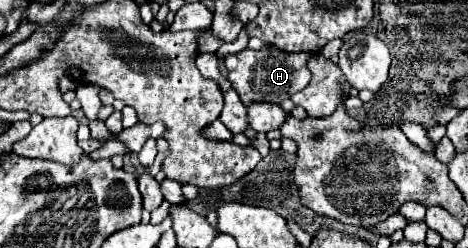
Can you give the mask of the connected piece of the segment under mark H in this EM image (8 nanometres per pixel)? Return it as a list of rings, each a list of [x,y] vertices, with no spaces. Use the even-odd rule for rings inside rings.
[[[263,47],[259,51],[255,49],[243,49],[239,53],[225,57],[227,67],[227,79],[231,81],[231,87],[239,93],[241,103],[281,103],[295,95],[295,91],[303,91],[307,87],[307,81],[311,81],[311,71],[307,71],[307,59],[309,53],[287,53],[279,51],[277,47]]]

